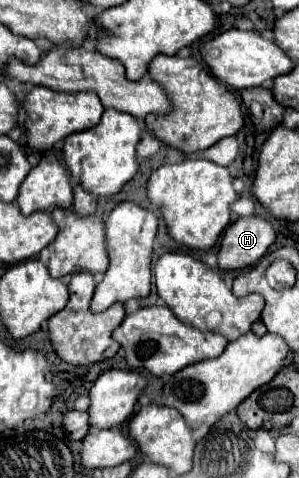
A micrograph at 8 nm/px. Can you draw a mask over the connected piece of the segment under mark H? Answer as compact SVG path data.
M242 216L224 232L218 266L222 270L238 270L254 266L276 240L276 230L262 216Z

